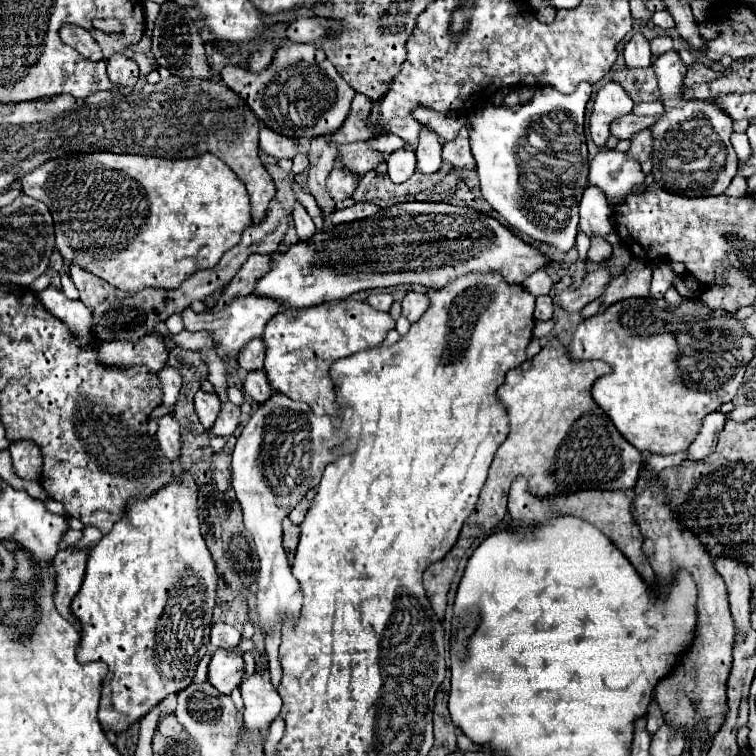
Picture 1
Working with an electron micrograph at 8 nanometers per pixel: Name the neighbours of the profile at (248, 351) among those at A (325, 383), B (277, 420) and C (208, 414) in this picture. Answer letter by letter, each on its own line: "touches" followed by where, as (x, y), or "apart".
A: touches (264, 352)
B: apart
C: apart

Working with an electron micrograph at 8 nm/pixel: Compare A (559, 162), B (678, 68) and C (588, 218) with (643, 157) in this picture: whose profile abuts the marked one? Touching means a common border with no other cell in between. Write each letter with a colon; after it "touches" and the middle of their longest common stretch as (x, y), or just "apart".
A: apart
B: touches (651, 150)
C: apart

